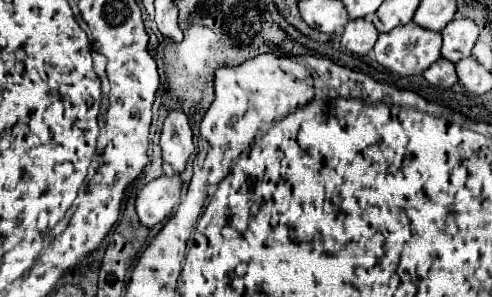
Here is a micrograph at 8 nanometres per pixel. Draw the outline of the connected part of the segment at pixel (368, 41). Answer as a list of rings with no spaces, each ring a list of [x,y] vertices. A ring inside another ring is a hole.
[[[351,19],[345,25],[341,45],[347,47],[355,55],[367,55],[373,49],[377,37],[379,33],[369,19]]]

